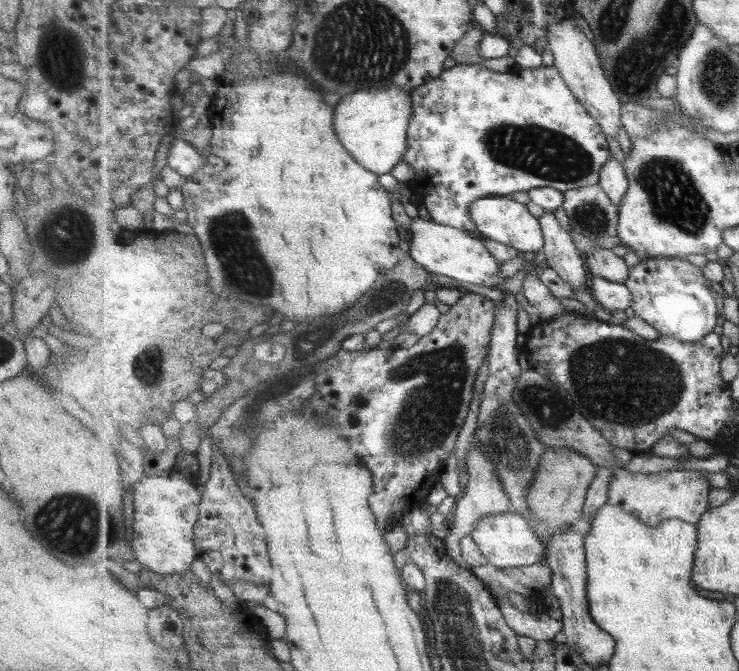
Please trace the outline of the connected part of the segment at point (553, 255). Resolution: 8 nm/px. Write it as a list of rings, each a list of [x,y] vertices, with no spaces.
[[[553,212],[543,213],[540,224],[546,240],[543,251],[549,266],[574,290],[588,290],[585,260],[581,258],[581,251],[577,250],[571,234],[563,228]]]

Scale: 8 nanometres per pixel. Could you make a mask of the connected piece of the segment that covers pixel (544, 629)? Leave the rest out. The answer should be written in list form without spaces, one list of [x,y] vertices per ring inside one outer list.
[[[507,597],[500,603],[500,609],[515,632],[521,636],[528,636],[535,641],[546,641],[562,638],[564,620],[546,617],[539,612],[524,613],[511,607]]]

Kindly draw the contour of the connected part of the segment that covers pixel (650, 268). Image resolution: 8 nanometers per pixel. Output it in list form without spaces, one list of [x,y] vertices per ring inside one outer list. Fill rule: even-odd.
[[[673,257],[644,258],[630,269],[629,278],[624,282],[632,292],[632,308],[635,316],[643,319],[657,330],[660,336],[672,336],[683,342],[705,341],[719,320],[719,308],[713,296],[711,281],[705,278],[701,267],[691,264],[689,260]]]

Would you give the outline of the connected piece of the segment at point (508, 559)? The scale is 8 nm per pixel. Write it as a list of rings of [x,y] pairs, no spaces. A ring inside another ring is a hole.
[[[510,511],[487,515],[476,522],[475,530],[470,534],[477,543],[481,554],[497,568],[521,568],[543,562],[547,550],[544,542],[535,534],[527,518],[521,513]]]

